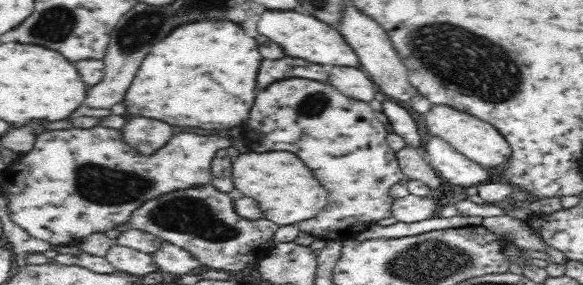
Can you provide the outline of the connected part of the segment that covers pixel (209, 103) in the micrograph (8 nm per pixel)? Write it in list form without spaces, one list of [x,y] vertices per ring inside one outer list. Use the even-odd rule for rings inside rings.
[[[198,21],[186,23],[184,27],[176,27],[166,39],[156,43],[146,55],[132,87],[126,93],[126,107],[132,115],[162,119],[170,125],[180,127],[202,127],[202,129],[230,129],[238,127],[248,119],[250,109],[256,99],[256,75],[262,63],[262,55],[258,51],[258,43],[254,37],[246,35],[240,23],[232,21]]]

